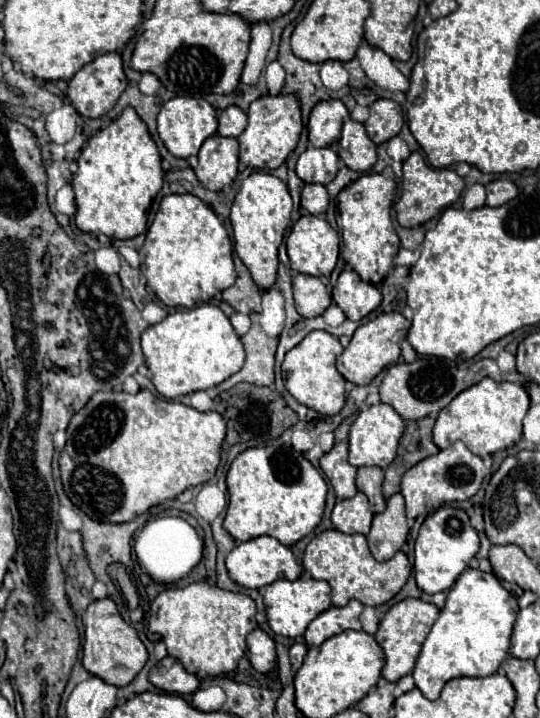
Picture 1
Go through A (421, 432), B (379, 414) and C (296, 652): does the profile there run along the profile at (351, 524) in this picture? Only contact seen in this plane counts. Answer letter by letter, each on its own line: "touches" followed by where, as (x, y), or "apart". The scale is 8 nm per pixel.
A: apart
B: apart
C: apart

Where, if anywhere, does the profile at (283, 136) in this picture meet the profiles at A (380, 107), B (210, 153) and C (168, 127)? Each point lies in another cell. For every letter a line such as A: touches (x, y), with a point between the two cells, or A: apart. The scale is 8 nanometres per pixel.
A: apart
B: touches (238, 152)
C: apart

